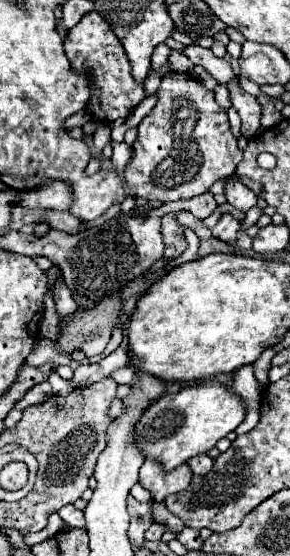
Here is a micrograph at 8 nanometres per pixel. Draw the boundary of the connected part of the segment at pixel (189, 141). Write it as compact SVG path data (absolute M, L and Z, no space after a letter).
M171 71L159 87L159 101L155 109L137 127L137 141L131 147L131 161L125 169L125 183L131 195L159 201L179 201L197 197L225 177L231 177L243 153L237 149L237 139L231 135L227 109L215 103L215 93L205 89L203 83L189 73Z

